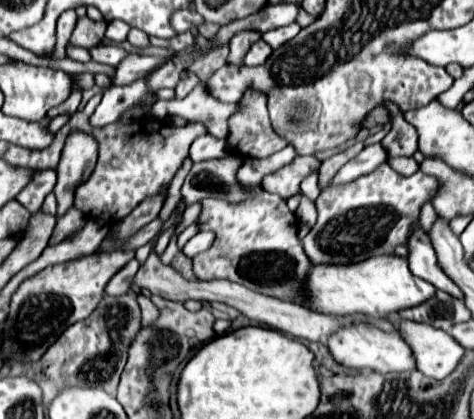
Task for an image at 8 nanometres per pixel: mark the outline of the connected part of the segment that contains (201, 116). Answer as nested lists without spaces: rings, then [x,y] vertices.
[[[202,81],[192,90],[188,97],[174,101],[156,101],[150,115],[156,119],[166,119],[170,115],[184,117],[188,121],[198,121],[206,127],[210,135],[226,139],[226,123],[230,115],[240,109],[238,103],[221,103],[209,93]]]

